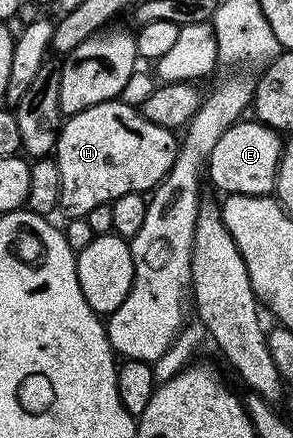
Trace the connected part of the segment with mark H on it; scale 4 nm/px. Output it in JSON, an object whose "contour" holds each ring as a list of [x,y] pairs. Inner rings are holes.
{"contour":[[[120,100],[95,104],[68,115],[57,136],[55,151],[62,177],[60,209],[65,209],[70,219],[85,218],[100,206],[108,207],[119,196],[152,191],[169,174],[178,149],[174,131],[151,124],[138,107]]]}

